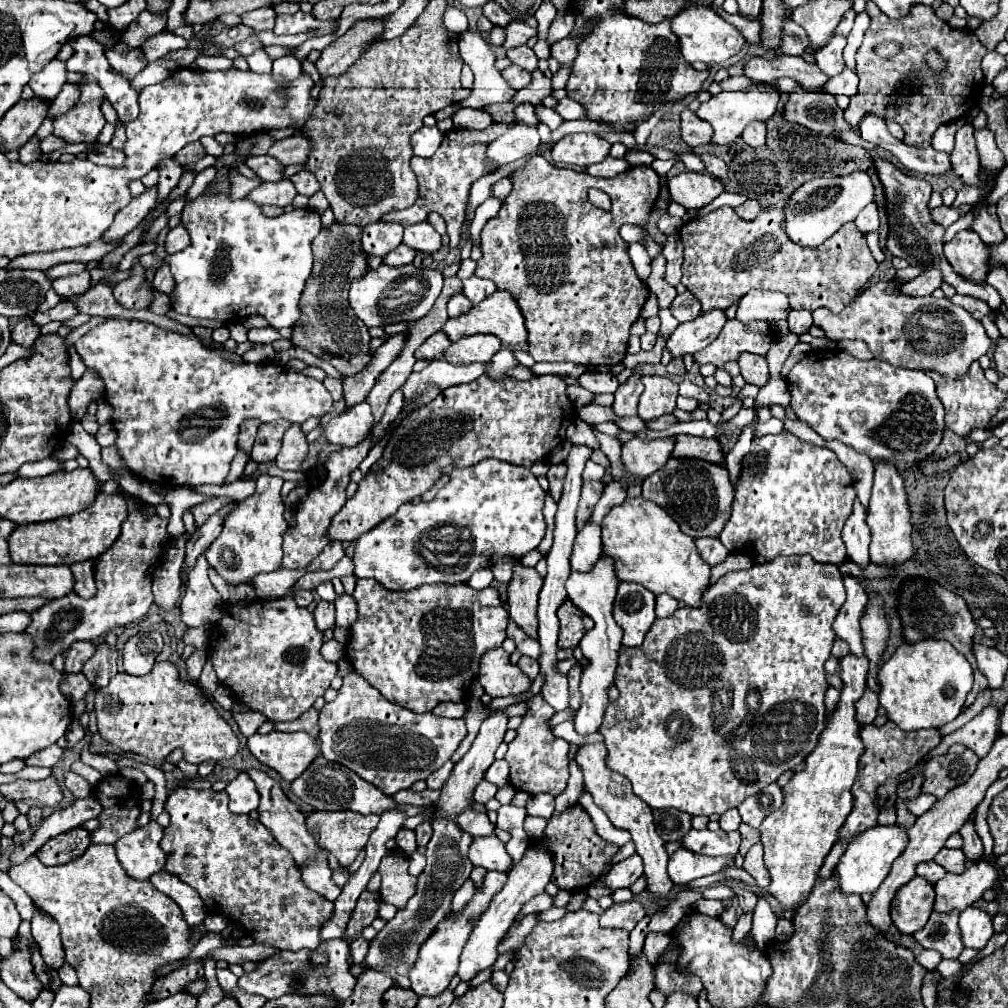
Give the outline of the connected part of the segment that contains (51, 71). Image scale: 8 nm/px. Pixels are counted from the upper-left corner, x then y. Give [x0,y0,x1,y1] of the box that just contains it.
[28,58,66,104]

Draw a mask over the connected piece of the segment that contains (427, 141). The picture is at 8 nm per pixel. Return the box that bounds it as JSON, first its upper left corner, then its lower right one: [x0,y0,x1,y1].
[412,126,442,158]

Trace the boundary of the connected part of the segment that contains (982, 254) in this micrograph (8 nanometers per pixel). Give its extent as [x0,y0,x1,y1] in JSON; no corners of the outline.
[944,230,988,282]

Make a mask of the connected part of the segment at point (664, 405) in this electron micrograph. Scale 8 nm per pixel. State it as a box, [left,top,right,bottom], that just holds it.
[638,376,678,420]

